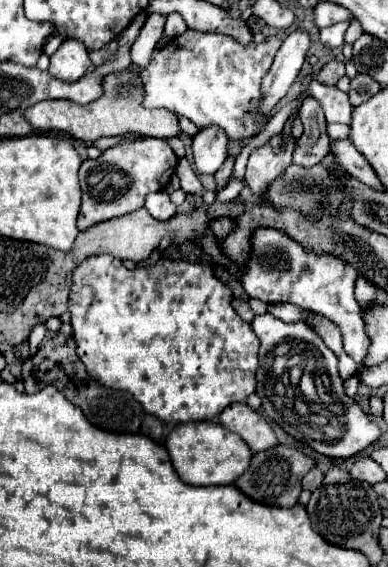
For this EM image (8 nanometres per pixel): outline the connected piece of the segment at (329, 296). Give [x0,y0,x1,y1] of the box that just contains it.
[243,228,371,368]

